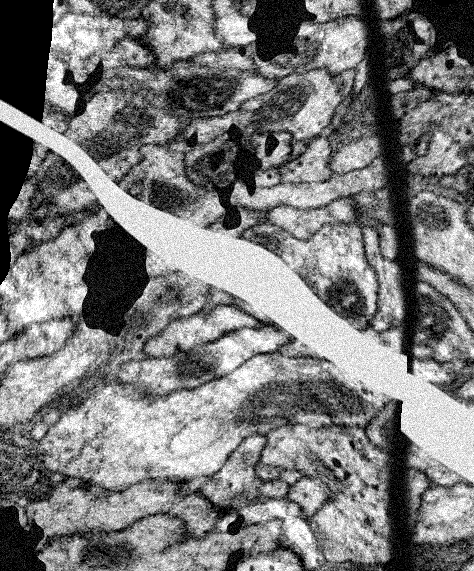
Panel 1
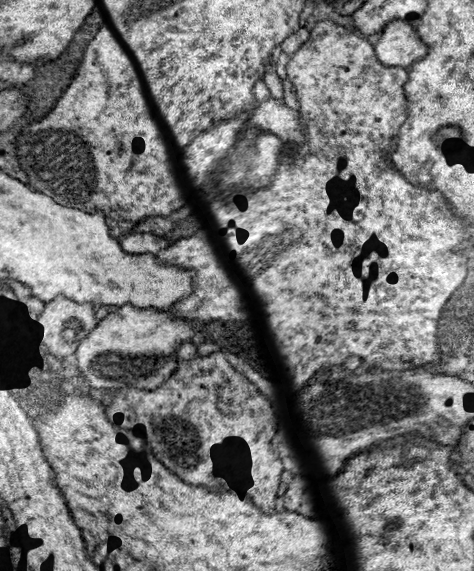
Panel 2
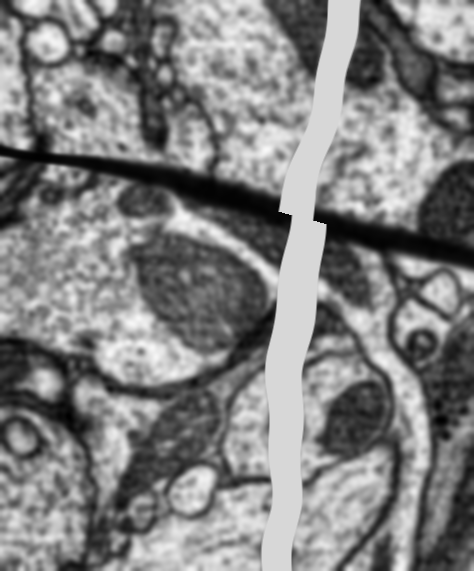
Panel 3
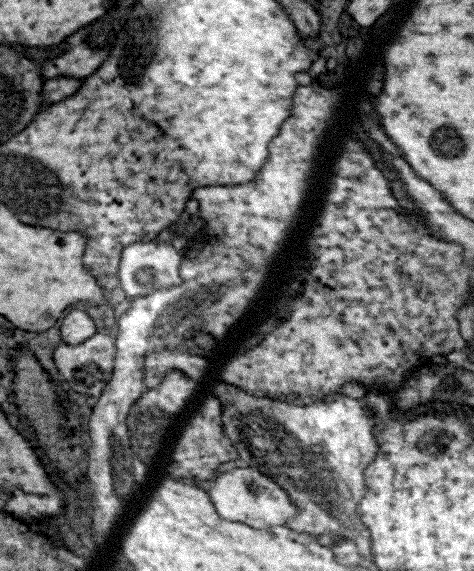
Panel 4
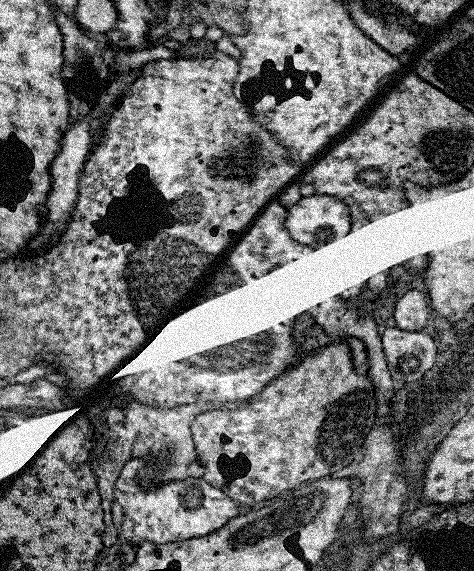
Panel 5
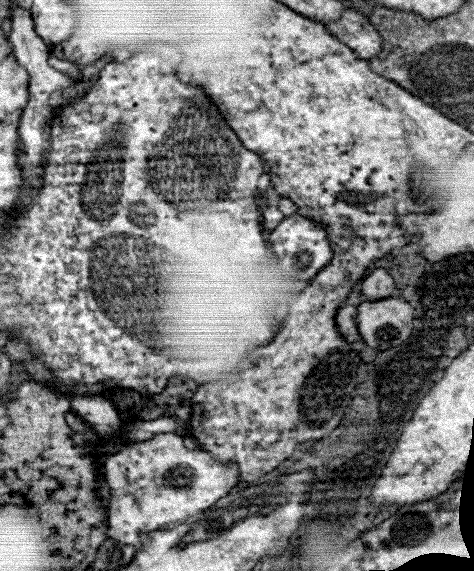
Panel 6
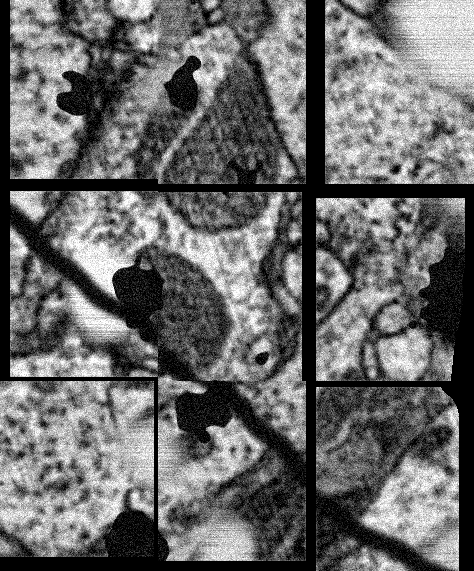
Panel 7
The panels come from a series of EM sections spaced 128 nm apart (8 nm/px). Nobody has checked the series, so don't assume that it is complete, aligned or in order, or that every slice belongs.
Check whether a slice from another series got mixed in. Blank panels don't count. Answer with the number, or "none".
1

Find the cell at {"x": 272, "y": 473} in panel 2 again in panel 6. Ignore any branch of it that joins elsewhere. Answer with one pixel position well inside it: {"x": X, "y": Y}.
{"x": 326, "y": 126}

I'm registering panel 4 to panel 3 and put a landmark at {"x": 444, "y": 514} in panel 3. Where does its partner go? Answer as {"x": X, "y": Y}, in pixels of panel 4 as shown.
{"x": 80, "y": 544}

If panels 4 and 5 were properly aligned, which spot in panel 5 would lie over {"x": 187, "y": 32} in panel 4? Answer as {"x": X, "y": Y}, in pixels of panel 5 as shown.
{"x": 318, "y": 30}

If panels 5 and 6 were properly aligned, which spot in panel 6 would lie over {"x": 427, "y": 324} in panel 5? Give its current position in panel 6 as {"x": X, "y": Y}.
{"x": 399, "y": 295}

